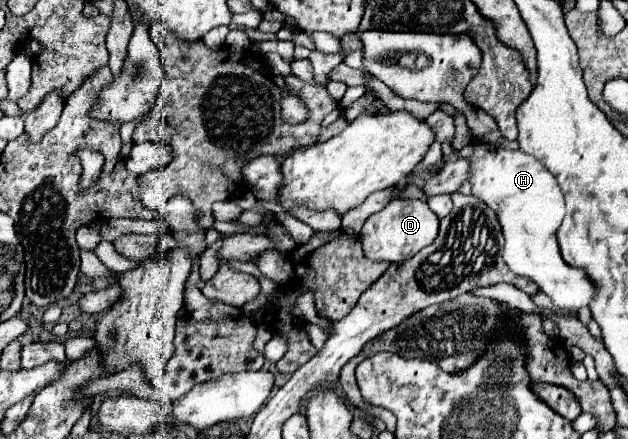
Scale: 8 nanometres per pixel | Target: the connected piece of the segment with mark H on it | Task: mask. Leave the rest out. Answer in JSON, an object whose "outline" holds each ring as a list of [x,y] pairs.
{"outline":[[[488,141],[476,147],[470,159],[472,195],[496,211],[506,239],[504,261],[510,271],[532,279],[558,309],[578,313],[582,307],[590,307],[592,299],[596,299],[596,287],[592,287],[592,279],[584,269],[564,263],[554,235],[564,217],[564,197],[552,173],[538,159]]]}

